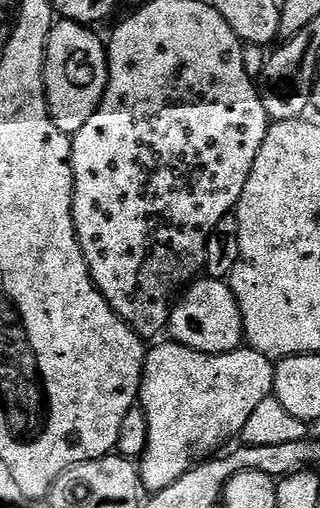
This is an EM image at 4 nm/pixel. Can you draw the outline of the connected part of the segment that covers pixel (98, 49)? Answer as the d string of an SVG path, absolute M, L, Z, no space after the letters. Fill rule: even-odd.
M61 18L53 22L52 31L48 34L48 47L44 51L44 92L48 112L54 125L58 125L58 129L62 129L62 133L69 137L76 135L78 129L82 129L82 125L94 117L108 84L108 48L105 40L100 40L92 31L95 30L91 26Z

